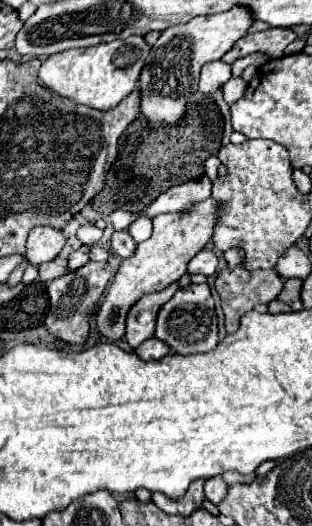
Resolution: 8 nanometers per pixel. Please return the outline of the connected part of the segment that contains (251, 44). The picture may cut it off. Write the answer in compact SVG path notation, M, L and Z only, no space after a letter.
M266 29L260 33L248 33L234 43L234 47L222 57L224 63L234 63L240 57L246 57L254 51L266 53L270 59L284 55L284 49L296 39L292 29Z

